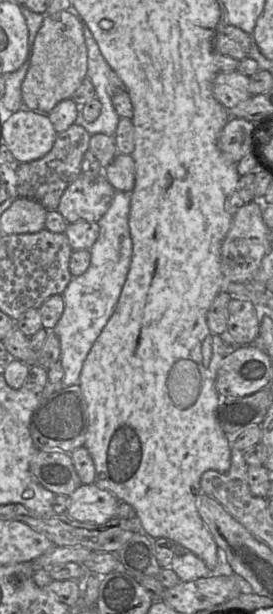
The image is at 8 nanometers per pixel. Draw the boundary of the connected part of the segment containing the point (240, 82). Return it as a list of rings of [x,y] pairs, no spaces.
[[[237,71],[219,73],[213,81],[214,98],[226,109],[248,100],[251,97],[248,90],[249,77]]]

